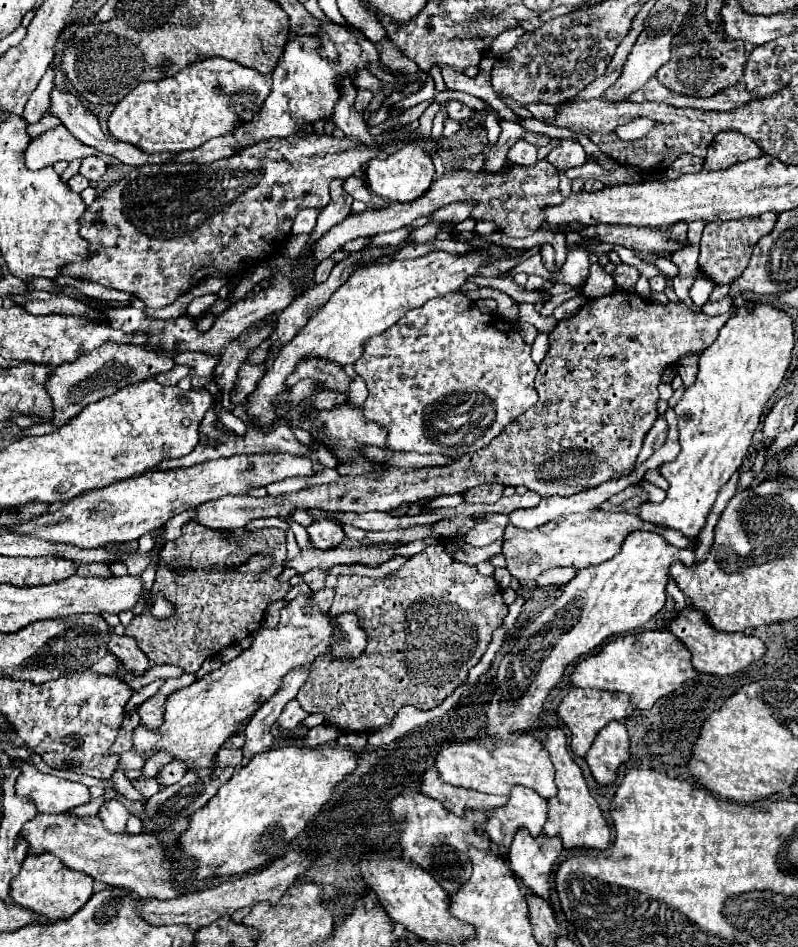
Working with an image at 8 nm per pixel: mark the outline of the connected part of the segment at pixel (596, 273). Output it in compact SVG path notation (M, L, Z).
M593 265L591 267L591 273L589 273L589 279L587 279L587 291L583 291L585 297L593 299L593 297L603 297L603 295L609 295L613 291L615 283L613 283L613 277L607 275L601 265Z

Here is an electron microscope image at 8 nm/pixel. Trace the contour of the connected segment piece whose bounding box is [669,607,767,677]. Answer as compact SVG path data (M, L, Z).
M691 607L683 609L681 615L675 617L675 621L669 625L669 631L675 633L683 641L683 645L691 651L691 661L697 671L717 675L717 677L727 677L727 675L733 675L733 673L749 667L751 663L759 661L767 651L763 641L753 635L745 637L745 633L723 633L723 631L713 629L707 623L707 619L703 619L703 613L695 611Z

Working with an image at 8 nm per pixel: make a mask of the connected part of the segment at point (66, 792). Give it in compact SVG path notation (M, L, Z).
M19 761L23 771L17 781L19 797L31 797L39 813L69 813L73 807L91 801L89 787L81 783L71 783L55 775L45 775L31 763Z

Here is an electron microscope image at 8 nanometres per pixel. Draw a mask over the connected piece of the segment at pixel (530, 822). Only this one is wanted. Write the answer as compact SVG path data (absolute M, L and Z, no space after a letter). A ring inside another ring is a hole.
M513 787L509 795L509 803L497 807L487 823L483 823L485 833L493 839L495 845L509 849L511 839L519 829L527 829L531 837L539 837L543 833L543 825L547 821L547 799L535 793L529 787Z

